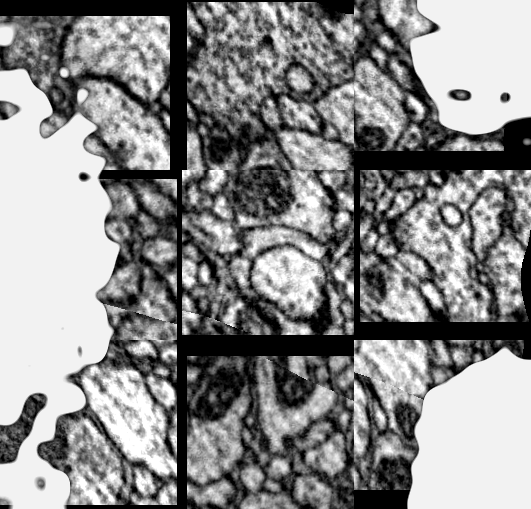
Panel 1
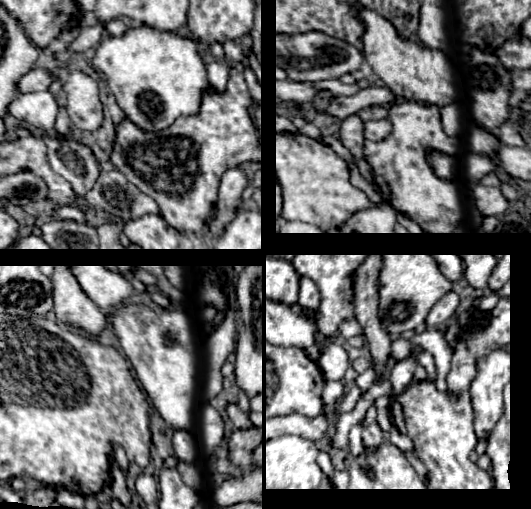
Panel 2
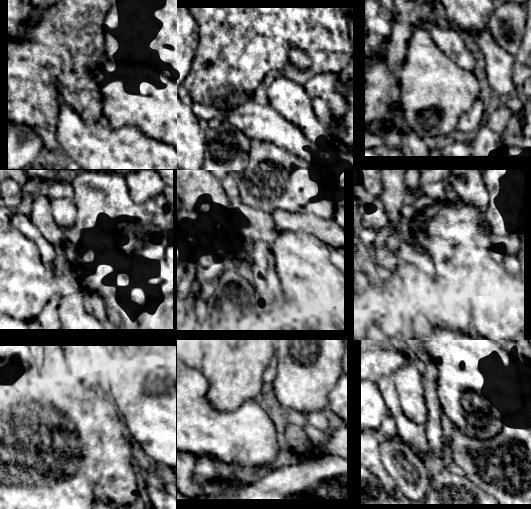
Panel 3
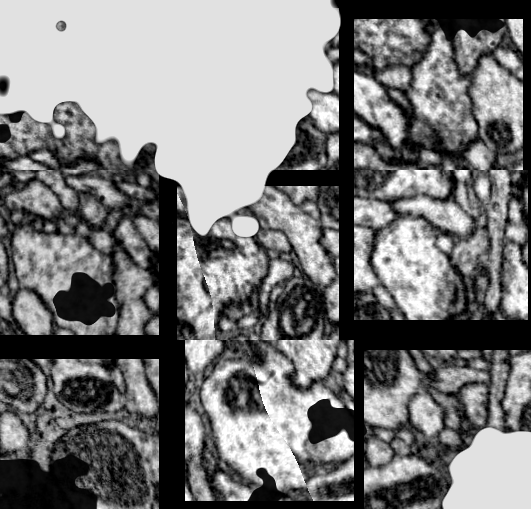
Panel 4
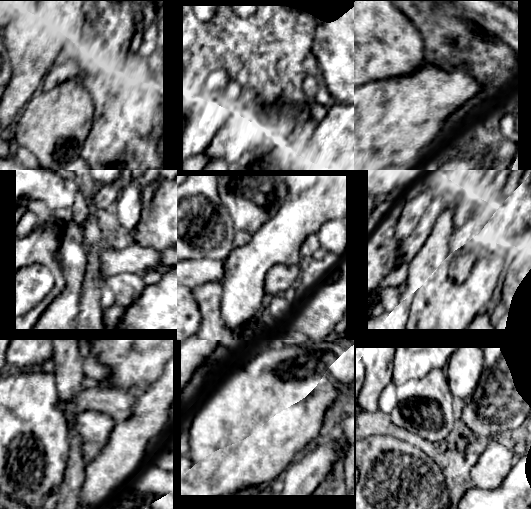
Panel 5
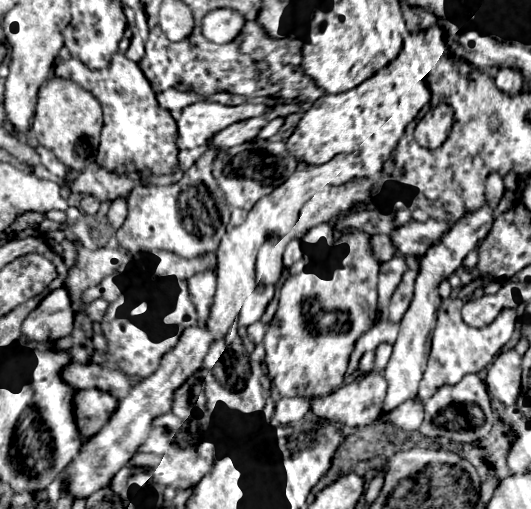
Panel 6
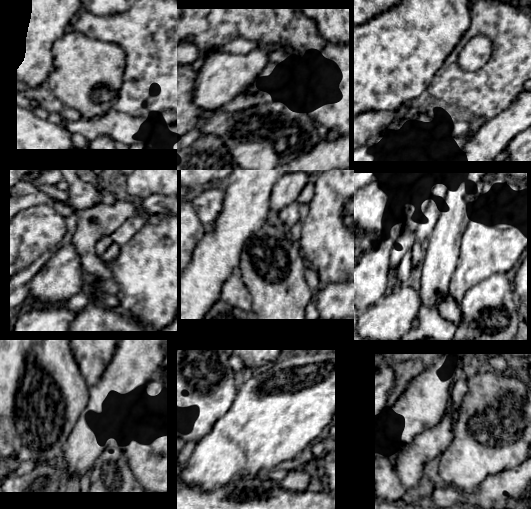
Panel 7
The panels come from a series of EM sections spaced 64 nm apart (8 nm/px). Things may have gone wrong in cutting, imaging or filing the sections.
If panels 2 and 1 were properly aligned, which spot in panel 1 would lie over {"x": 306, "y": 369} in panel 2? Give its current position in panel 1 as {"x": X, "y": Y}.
{"x": 322, "y": 193}

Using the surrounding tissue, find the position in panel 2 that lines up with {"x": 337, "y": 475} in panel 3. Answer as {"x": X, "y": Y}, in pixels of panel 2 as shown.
{"x": 24, "y": 180}

